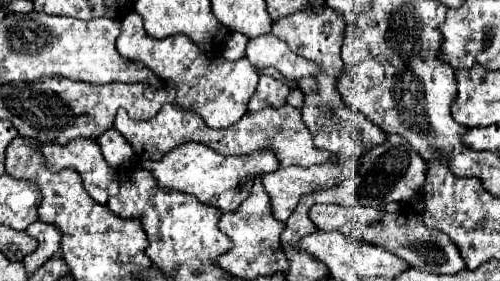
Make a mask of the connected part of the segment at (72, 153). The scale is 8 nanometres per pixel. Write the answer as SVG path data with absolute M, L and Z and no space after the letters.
M75 138L75 140L67 142L65 146L61 146L61 144L39 144L39 146L43 148L43 156L51 168L75 168L83 178L85 190L91 194L91 198L95 202L107 204L107 198L113 196L115 192L119 192L117 172L105 162L97 142L93 142L89 138Z

